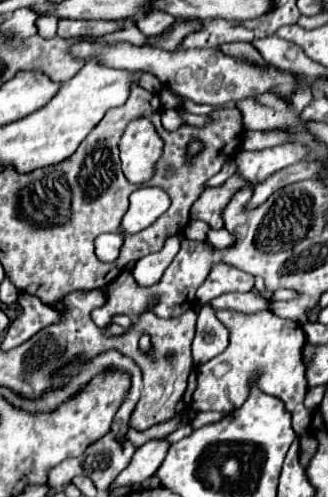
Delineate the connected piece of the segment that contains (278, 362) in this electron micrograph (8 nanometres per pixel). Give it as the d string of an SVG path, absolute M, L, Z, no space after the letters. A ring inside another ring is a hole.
M218 309L216 317L230 331L230 345L224 353L198 367L198 389L192 397L192 409L232 413L232 409L238 409L248 399L250 387L254 383L264 393L276 395L286 403L286 409L294 417L294 431L298 435L308 433L312 411L302 403L308 391L304 377L306 369L302 363L302 347L306 343L302 325L290 319L280 319L270 309L256 313ZM254 377L256 381L252 381Z

